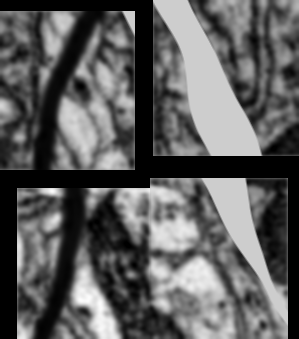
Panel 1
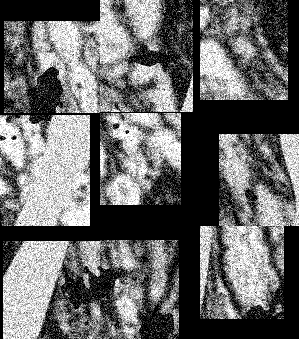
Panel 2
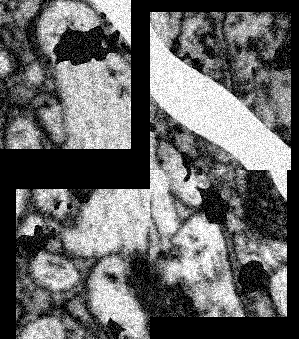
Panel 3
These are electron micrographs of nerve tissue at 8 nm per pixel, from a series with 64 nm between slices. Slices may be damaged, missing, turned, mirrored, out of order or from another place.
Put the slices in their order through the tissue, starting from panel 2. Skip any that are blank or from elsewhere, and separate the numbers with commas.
2, 1, 3

